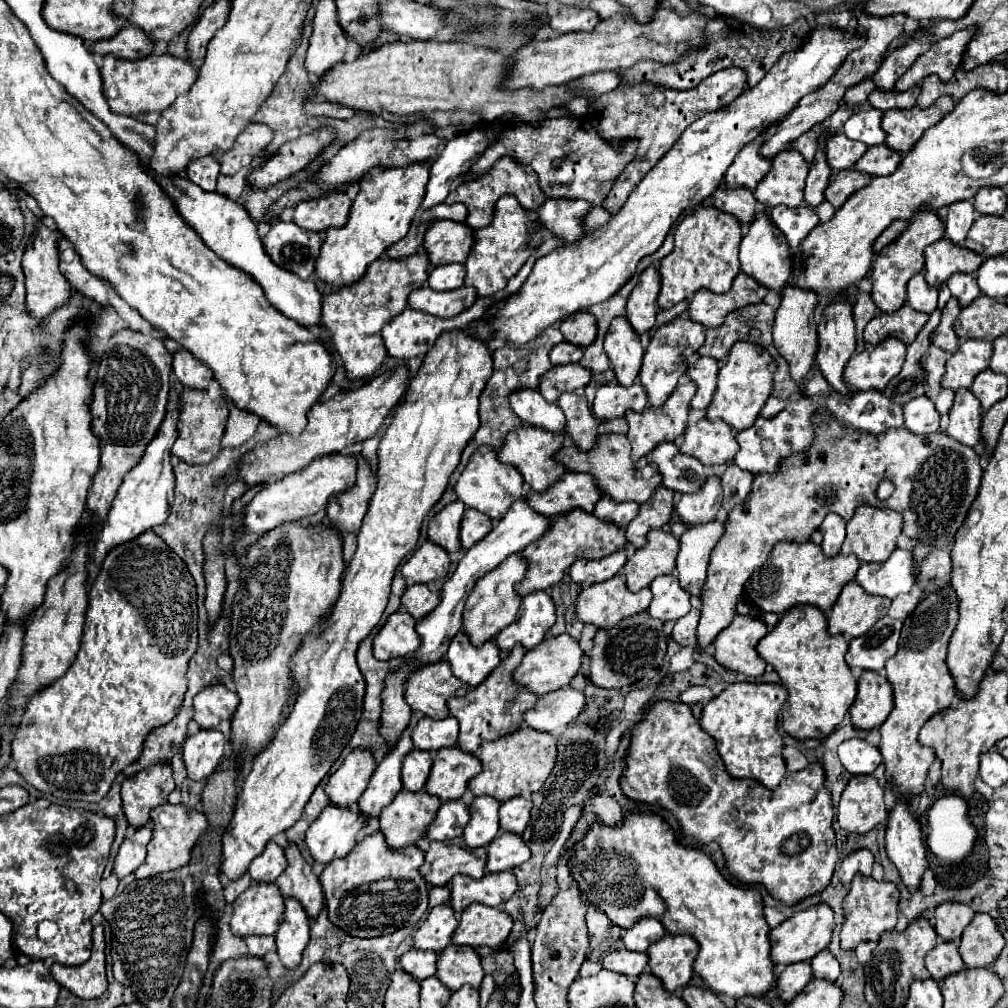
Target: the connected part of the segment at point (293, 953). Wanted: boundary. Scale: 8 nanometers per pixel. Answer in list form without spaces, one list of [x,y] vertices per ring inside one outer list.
[[[285,898],[285,916],[275,934],[277,954],[285,968],[295,968],[301,962],[301,954],[309,942],[309,916],[301,902]]]

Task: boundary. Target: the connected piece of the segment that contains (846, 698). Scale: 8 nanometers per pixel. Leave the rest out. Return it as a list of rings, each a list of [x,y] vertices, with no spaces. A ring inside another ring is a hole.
[[[793,606],[791,610],[781,614],[775,628],[771,628],[757,644],[759,656],[775,668],[775,672],[781,678],[781,684],[789,692],[787,700],[781,708],[781,716],[783,716],[785,732],[791,734],[793,738],[799,738],[799,740],[817,738],[817,740],[821,740],[821,738],[829,736],[833,732],[833,728],[843,720],[849,706],[853,704],[855,694],[857,694],[857,680],[853,678],[851,668],[845,662],[847,646],[849,646],[849,642],[843,634],[831,636],[827,632],[827,618],[817,606]]]

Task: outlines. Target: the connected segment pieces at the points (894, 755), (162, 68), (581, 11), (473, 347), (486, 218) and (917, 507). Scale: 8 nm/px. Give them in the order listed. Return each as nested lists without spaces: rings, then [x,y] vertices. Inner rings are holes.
[[[947,582],[945,590],[949,592],[949,596],[937,596],[931,592],[925,594],[925,598],[919,602],[919,606],[911,612],[909,620],[905,622],[903,628],[907,630],[901,630],[901,642],[895,658],[889,658],[889,662],[885,664],[887,680],[893,686],[895,706],[879,728],[879,752],[885,762],[885,772],[893,776],[893,784],[897,788],[895,796],[905,800],[917,796],[923,790],[927,770],[935,760],[933,748],[923,746],[917,740],[917,734],[921,726],[927,722],[927,718],[931,718],[935,712],[949,708],[957,694],[955,680],[949,674],[945,658],[949,638],[957,626],[959,602],[951,582]]]
[[[113,54],[103,56],[101,80],[103,80],[103,96],[109,108],[117,114],[143,114],[143,112],[163,112],[171,102],[175,102],[181,94],[185,94],[197,78],[197,68],[181,58],[171,54],[147,56],[143,60],[119,60]]]
[[[563,6],[559,14],[551,18],[549,26],[559,34],[577,32],[577,30],[591,32],[599,20],[601,20],[599,14],[587,6]]]
[[[453,330],[453,332],[443,332],[441,338],[437,338],[433,350],[427,352],[419,372],[411,378],[405,400],[395,410],[393,422],[387,428],[385,436],[381,438],[377,450],[377,460],[379,460],[377,490],[369,502],[369,510],[359,528],[357,550],[353,554],[353,560],[343,574],[339,600],[335,602],[329,620],[317,632],[305,638],[305,642],[301,644],[301,648],[295,652],[291,660],[293,678],[299,682],[297,702],[291,714],[287,716],[287,720],[277,730],[275,738],[269,742],[269,746],[259,756],[253,758],[251,772],[243,778],[233,820],[223,836],[221,872],[227,876],[227,880],[237,880],[243,872],[247,872],[247,866],[255,856],[263,852],[265,844],[279,832],[285,832],[301,818],[303,808],[309,802],[309,796],[313,794],[321,778],[329,772],[329,768],[339,758],[345,744],[349,742],[361,718],[361,710],[363,710],[361,702],[365,696],[365,680],[355,662],[357,648],[361,640],[365,640],[369,632],[379,624],[391,594],[391,580],[395,568],[417,546],[423,520],[443,496],[449,484],[449,476],[459,464],[463,448],[479,428],[479,416],[477,416],[479,394],[483,392],[491,372],[493,372],[493,360],[487,344],[473,342],[473,338],[465,338],[461,330]]]
[[[501,158],[491,170],[489,174],[473,180],[473,182],[459,182],[455,184],[453,192],[449,194],[449,198],[445,202],[453,204],[453,202],[461,202],[467,206],[469,210],[469,216],[467,216],[467,224],[473,228],[473,230],[479,230],[483,226],[489,226],[493,222],[493,210],[495,210],[495,204],[501,196],[505,194],[511,194],[519,200],[519,204],[525,208],[525,210],[531,210],[531,212],[537,212],[543,202],[545,202],[545,194],[541,194],[541,188],[539,188],[539,182],[537,182],[537,174],[529,168],[529,166],[521,166],[521,164],[515,164],[511,158]]]
[[[821,426],[821,434],[817,434],[817,446],[813,446],[805,458],[797,458],[797,462],[785,462],[781,478],[765,478],[765,474],[755,476],[751,496],[729,512],[727,530],[717,542],[715,552],[711,552],[707,582],[701,590],[703,608],[697,626],[697,650],[707,652],[717,634],[729,626],[745,582],[751,578],[753,570],[761,568],[769,560],[777,542],[807,542],[809,536],[821,526],[825,514],[835,512],[841,518],[851,520],[857,506],[869,504],[877,508],[893,508],[903,514],[905,536],[925,542],[933,548],[949,548],[969,512],[969,506],[977,498],[981,474],[983,470],[979,466],[979,454],[973,448],[949,438],[945,432],[917,436],[905,428],[889,428],[885,434],[873,438],[871,434],[841,434],[837,426]],[[881,480],[891,480],[895,484],[895,490],[887,500],[877,498],[877,486]]]

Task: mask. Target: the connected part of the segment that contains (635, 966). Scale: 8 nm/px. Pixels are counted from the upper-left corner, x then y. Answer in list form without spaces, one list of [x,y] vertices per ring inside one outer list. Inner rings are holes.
[[[615,950],[603,958],[603,968],[611,972],[625,974],[629,978],[637,978],[647,968],[647,954],[629,952],[629,950]]]

